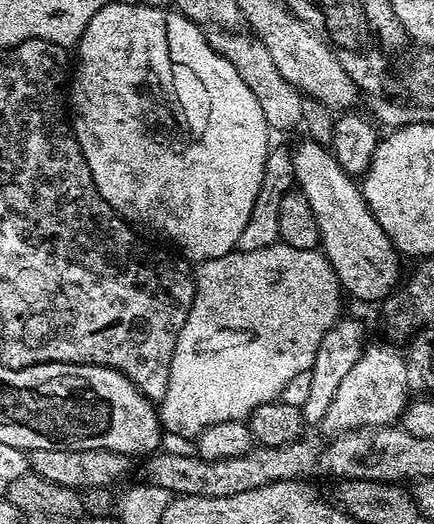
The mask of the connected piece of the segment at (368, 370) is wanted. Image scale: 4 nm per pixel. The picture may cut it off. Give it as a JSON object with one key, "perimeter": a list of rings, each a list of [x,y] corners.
{"perimeter":[[[369,342],[364,348],[358,361],[351,366],[350,373],[343,378],[337,392],[334,393],[334,399],[330,402],[330,407],[326,409],[326,415],[323,419],[323,426],[328,426],[332,433],[341,431],[357,431],[359,427],[386,427],[395,424],[404,414],[404,408],[410,402],[408,395],[408,373],[410,375],[409,360],[402,354],[401,348],[393,345],[391,342],[384,343]]]}

